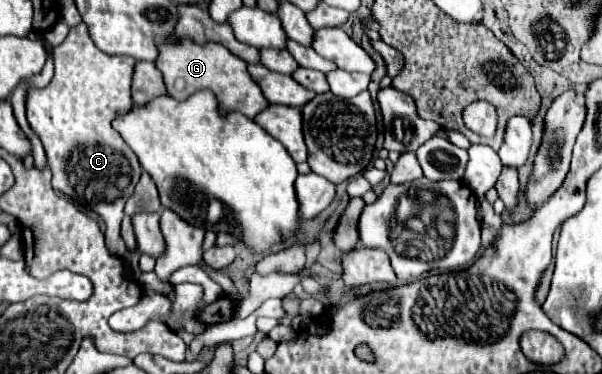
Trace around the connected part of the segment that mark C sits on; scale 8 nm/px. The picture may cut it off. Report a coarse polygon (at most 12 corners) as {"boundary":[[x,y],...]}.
{"boundary":[[84,23],[26,93],[52,187],[106,223],[122,257],[142,167],[112,129],[132,109],[132,57]]}

